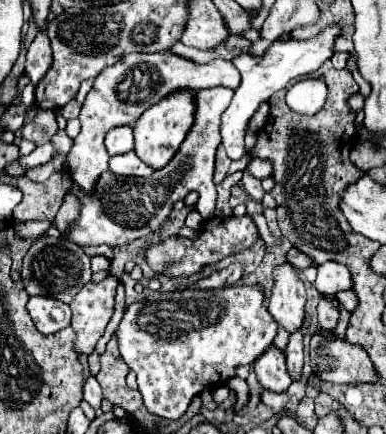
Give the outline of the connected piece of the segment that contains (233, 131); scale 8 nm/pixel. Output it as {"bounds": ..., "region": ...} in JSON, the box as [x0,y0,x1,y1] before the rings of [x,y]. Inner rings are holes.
{"bounds":[222,25,342,161],"region":[[[328,25],[326,29],[322,29],[322,33],[318,33],[312,39],[274,41],[262,57],[252,57],[252,55],[248,57],[248,53],[242,53],[242,57],[234,57],[232,65],[240,71],[242,83],[236,89],[230,107],[222,115],[222,145],[226,147],[226,151],[230,151],[232,161],[242,159],[244,155],[246,127],[248,127],[252,113],[256,113],[256,109],[260,107],[260,103],[268,101],[274,91],[284,89],[292,79],[318,71],[322,63],[334,55],[334,41],[340,35],[340,31],[342,31],[340,25]]]}

